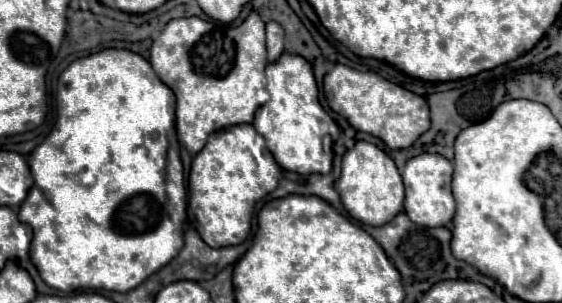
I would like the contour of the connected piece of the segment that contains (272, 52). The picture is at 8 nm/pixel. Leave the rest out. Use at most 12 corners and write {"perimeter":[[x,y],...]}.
{"perimeter":[[266,25],[268,61],[278,61],[286,51],[284,29]]}

